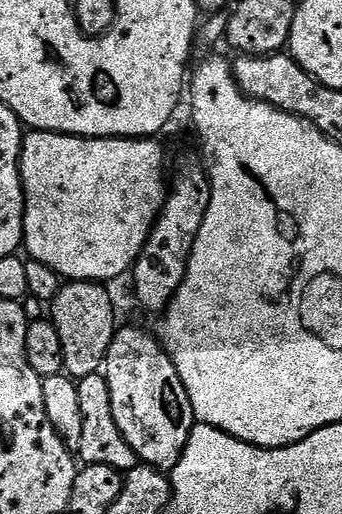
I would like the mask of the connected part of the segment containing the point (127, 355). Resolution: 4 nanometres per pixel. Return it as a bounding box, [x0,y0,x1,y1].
[103,326,195,471]

